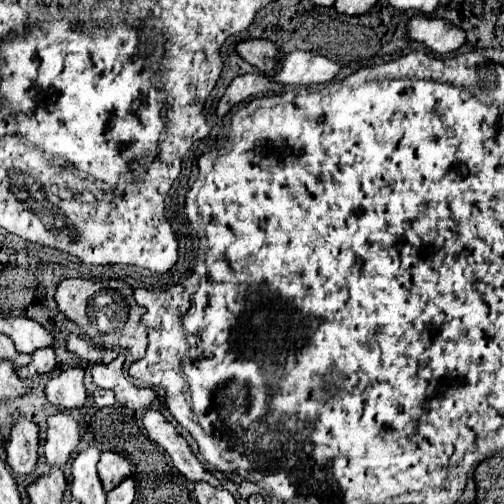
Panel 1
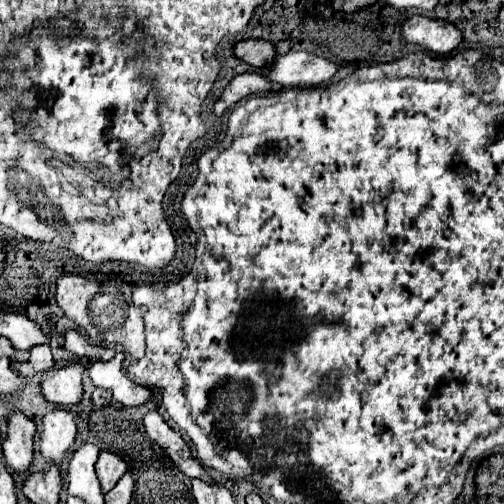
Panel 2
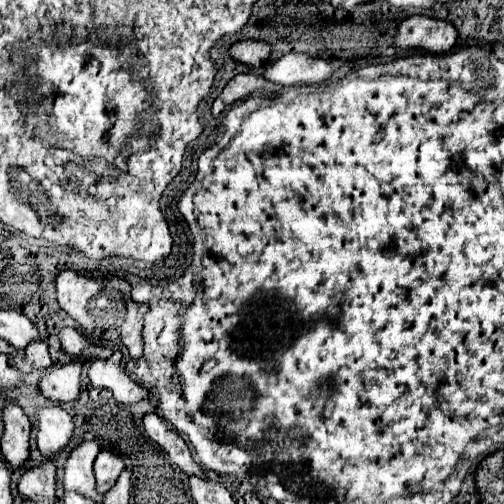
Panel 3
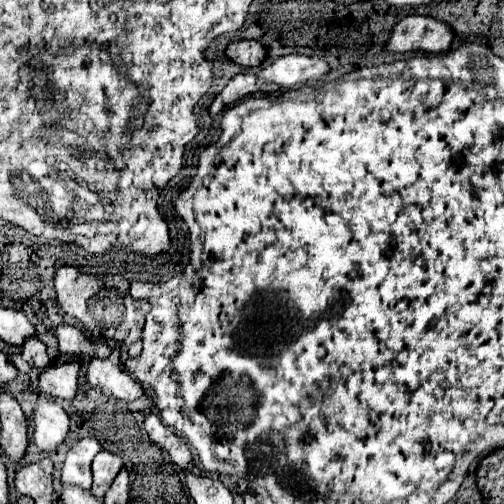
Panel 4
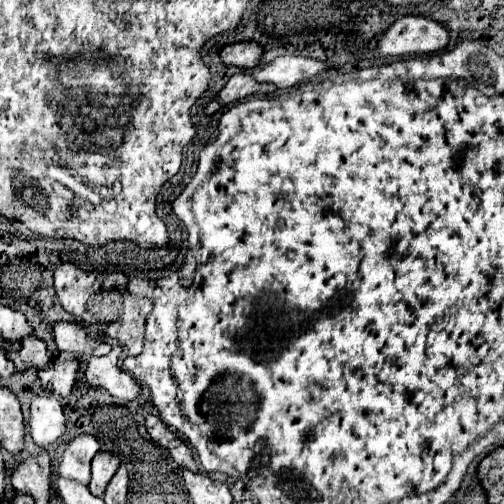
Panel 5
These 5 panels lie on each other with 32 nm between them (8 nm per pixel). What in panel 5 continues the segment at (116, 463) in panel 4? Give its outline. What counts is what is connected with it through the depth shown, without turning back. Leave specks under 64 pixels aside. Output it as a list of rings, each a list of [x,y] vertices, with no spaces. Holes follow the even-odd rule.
[[[98,452],[92,460],[92,478],[90,478],[90,492],[94,496],[102,496],[106,490],[106,484],[114,476],[116,468],[120,464],[120,458],[110,452]]]

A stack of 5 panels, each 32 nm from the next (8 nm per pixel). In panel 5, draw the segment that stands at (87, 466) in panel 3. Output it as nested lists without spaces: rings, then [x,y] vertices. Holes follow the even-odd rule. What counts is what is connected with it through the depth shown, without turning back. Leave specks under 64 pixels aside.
[[[90,434],[76,436],[64,450],[62,462],[58,466],[60,476],[88,484],[90,482],[90,462],[96,456],[98,448],[100,448],[100,444],[94,436],[90,436]]]

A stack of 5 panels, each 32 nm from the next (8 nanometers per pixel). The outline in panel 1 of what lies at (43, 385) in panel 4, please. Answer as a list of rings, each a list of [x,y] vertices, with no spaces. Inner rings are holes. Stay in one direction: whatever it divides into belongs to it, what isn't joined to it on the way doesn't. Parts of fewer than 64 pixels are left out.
[[[80,366],[54,370],[46,376],[46,398],[54,406],[62,408],[80,408],[86,402],[86,390],[82,384],[84,370]]]

